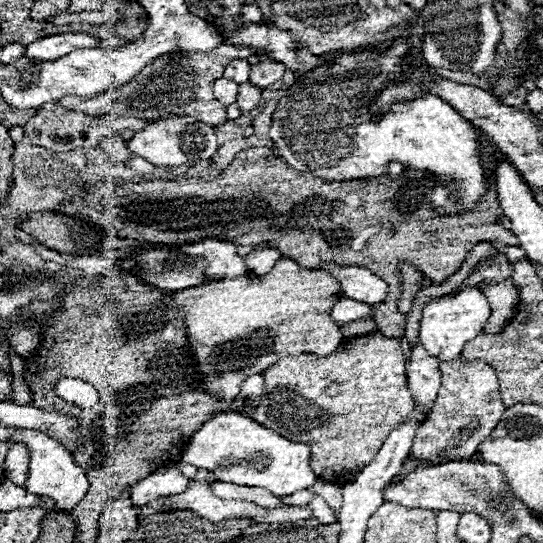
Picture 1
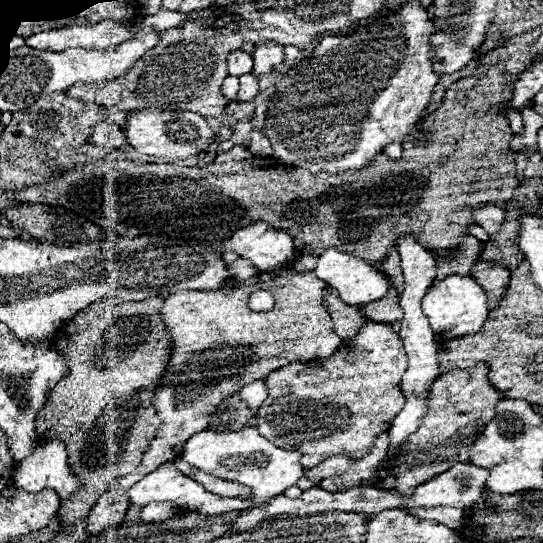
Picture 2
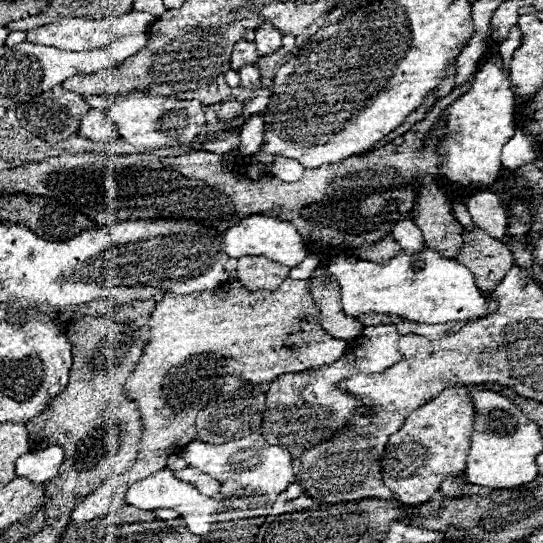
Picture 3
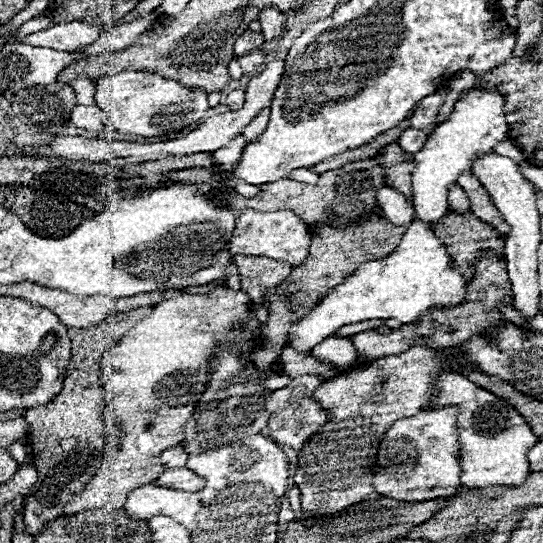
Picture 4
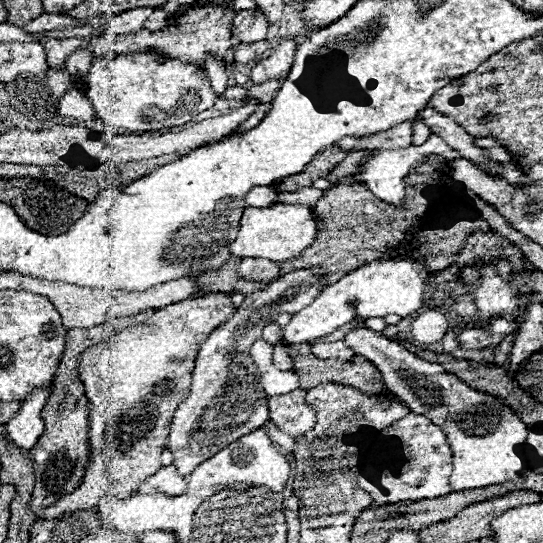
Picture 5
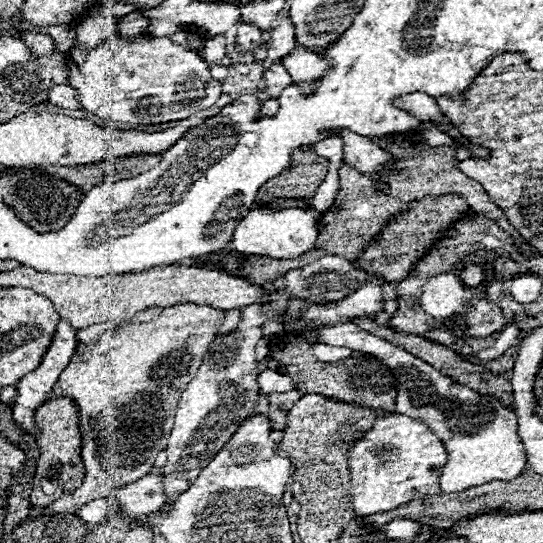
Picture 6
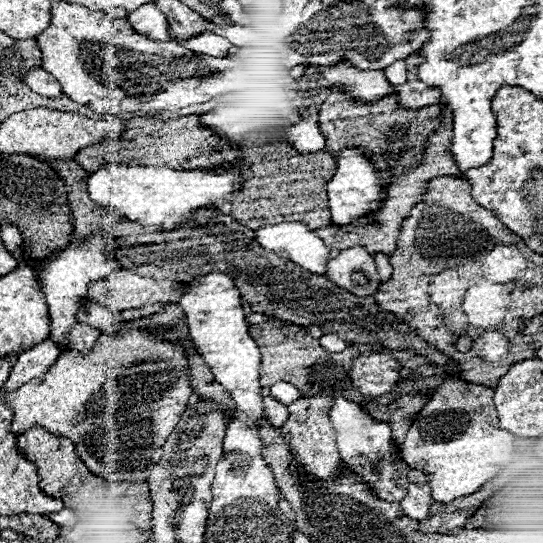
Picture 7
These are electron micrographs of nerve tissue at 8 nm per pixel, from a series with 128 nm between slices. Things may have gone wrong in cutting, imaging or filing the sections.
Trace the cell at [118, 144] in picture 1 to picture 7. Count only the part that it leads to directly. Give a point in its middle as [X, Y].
[41, 82]

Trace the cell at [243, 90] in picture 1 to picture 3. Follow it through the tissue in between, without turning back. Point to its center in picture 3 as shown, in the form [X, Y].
[250, 74]

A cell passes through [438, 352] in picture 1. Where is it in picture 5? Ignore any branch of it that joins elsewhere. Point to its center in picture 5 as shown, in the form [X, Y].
[389, 287]

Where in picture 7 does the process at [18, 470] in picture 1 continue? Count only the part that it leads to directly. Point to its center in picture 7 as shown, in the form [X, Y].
[11, 313]

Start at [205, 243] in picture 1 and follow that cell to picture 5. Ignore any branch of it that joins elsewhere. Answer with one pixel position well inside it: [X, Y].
[255, 270]

